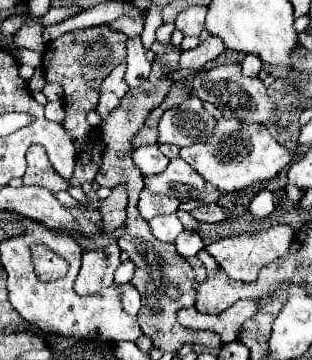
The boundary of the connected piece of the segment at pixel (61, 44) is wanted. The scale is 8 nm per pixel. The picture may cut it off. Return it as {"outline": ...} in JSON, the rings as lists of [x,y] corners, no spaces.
{"outline":[[[93,26],[87,30],[73,30],[47,44],[43,54],[45,82],[57,82],[63,86],[63,92],[65,92],[63,106],[67,110],[63,126],[71,132],[75,140],[91,132],[87,114],[97,108],[101,82],[127,57],[125,40],[127,40],[125,34],[113,32],[107,26]]]}

